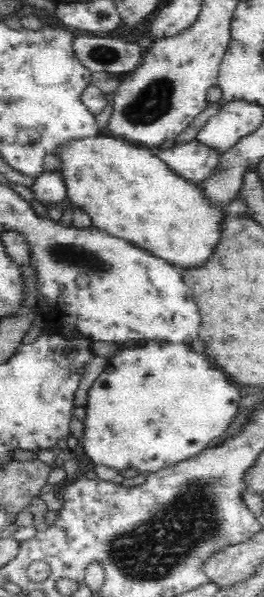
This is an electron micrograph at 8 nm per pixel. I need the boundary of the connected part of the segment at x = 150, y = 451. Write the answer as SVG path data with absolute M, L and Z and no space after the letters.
M148 341L148 345L142 347L142 349L124 349L118 355L112 355L108 358L108 365L93 382L88 392L87 403L84 406L86 417L83 421L84 437L82 438L82 445L86 455L92 459L94 465L106 465L106 467L112 467L112 469L116 469L118 472L125 469L137 469L141 473L146 471L149 474L166 467L172 467L172 465L176 465L180 461L197 456L214 439L222 437L226 433L228 425L232 423L239 411L240 399L240 391L226 379L226 375L220 369L214 367L214 363L206 355L192 351L188 345L172 345L172 343L164 343L162 345L162 343L156 343L156 341Z

